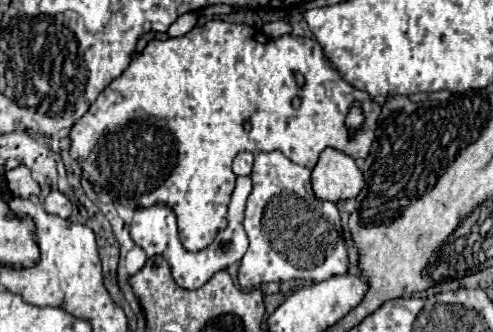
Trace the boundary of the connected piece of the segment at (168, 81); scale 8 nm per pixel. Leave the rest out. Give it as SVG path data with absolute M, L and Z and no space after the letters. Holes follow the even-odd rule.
M210 20L204 26L192 28L186 36L148 42L142 54L132 58L122 76L116 78L90 106L86 116L74 124L70 154L80 162L100 196L118 200L132 210L148 208L156 202L170 206L178 216L182 246L186 250L202 250L226 228L226 210L236 184L232 160L238 152L280 150L292 162L306 168L316 166L326 146L342 150L354 160L366 158L374 140L374 128L362 128L352 134L346 126L346 116L356 100L362 102L366 118L374 118L376 128L380 106L374 104L368 94L358 92L340 78L316 40L296 36L274 40L246 24ZM296 72L304 76L302 88L296 84ZM294 98L300 98L300 104L294 104Z

